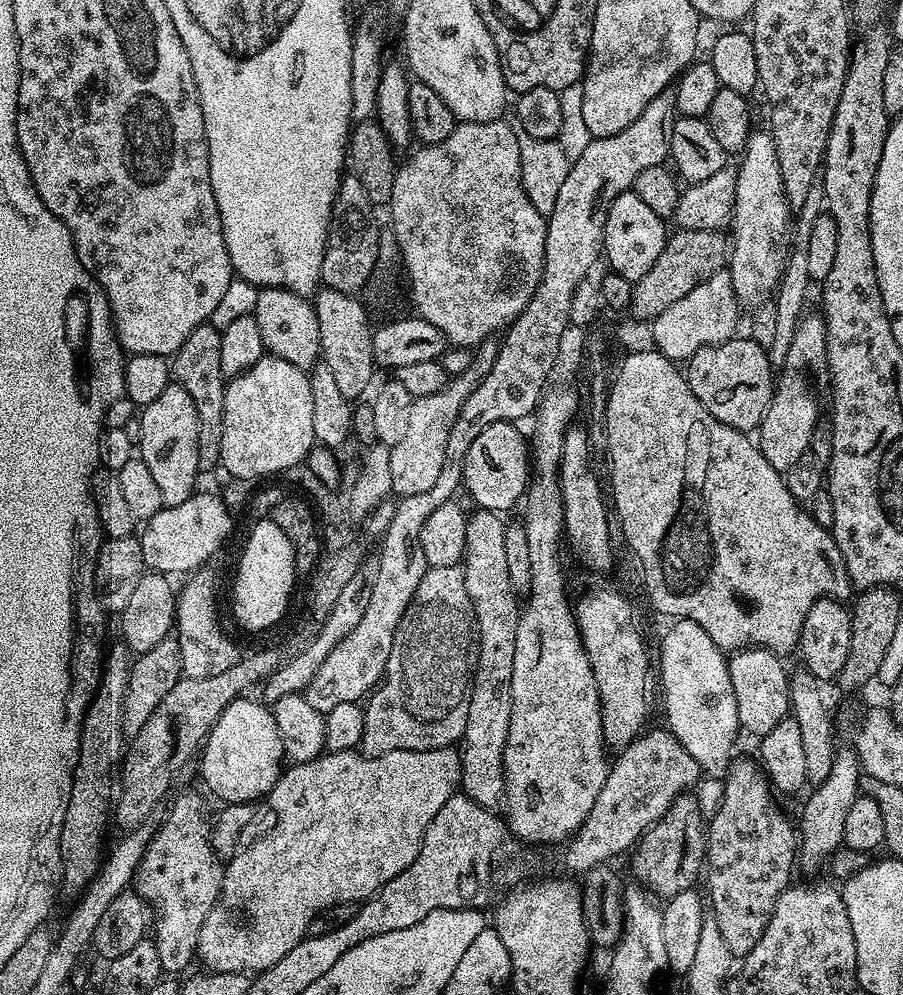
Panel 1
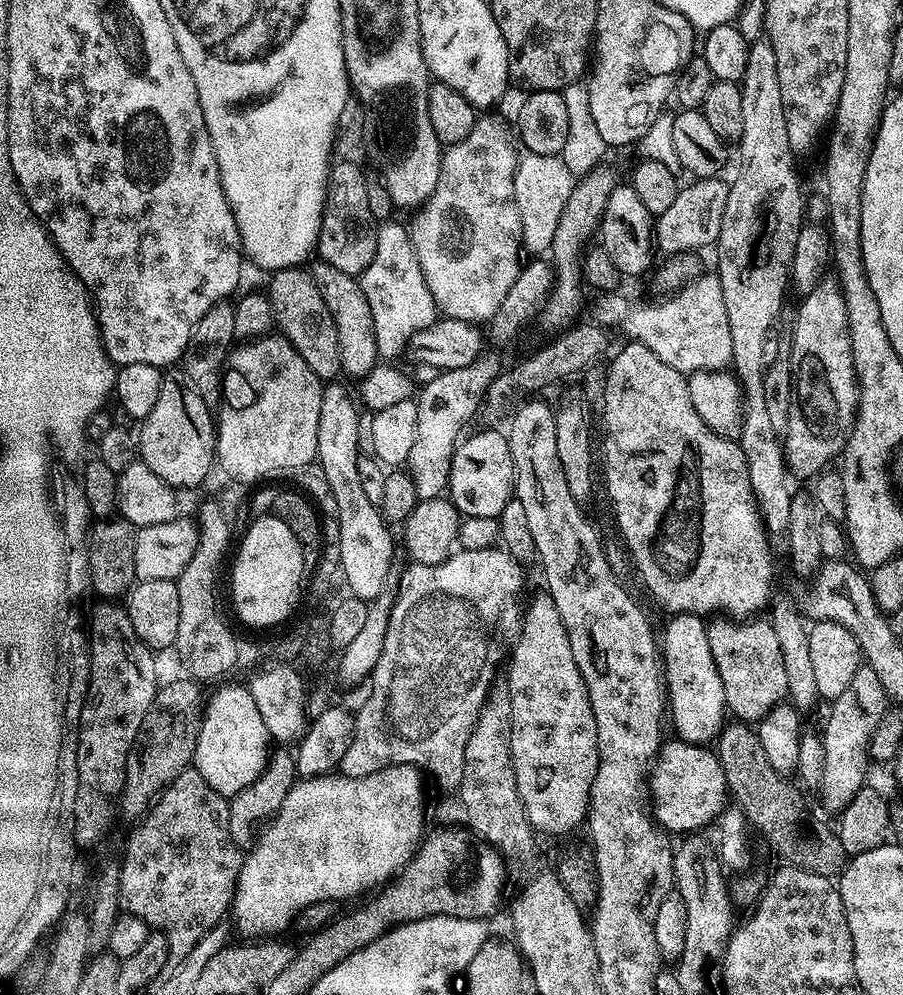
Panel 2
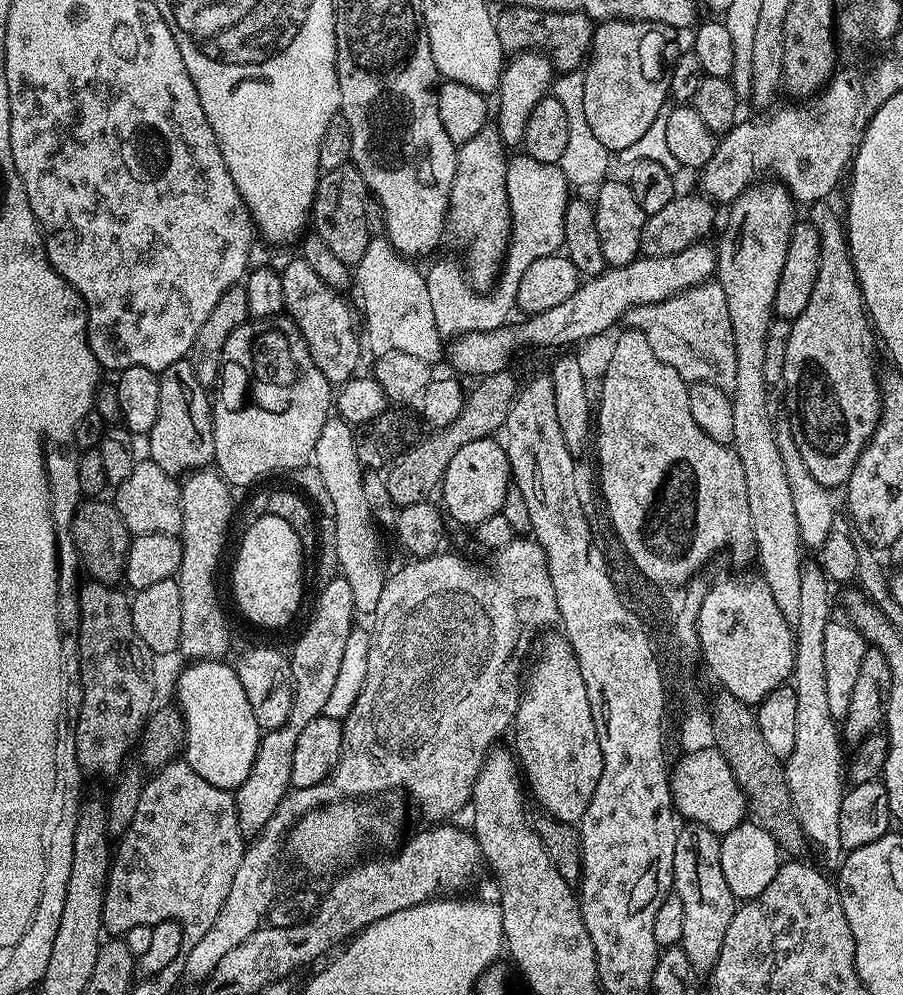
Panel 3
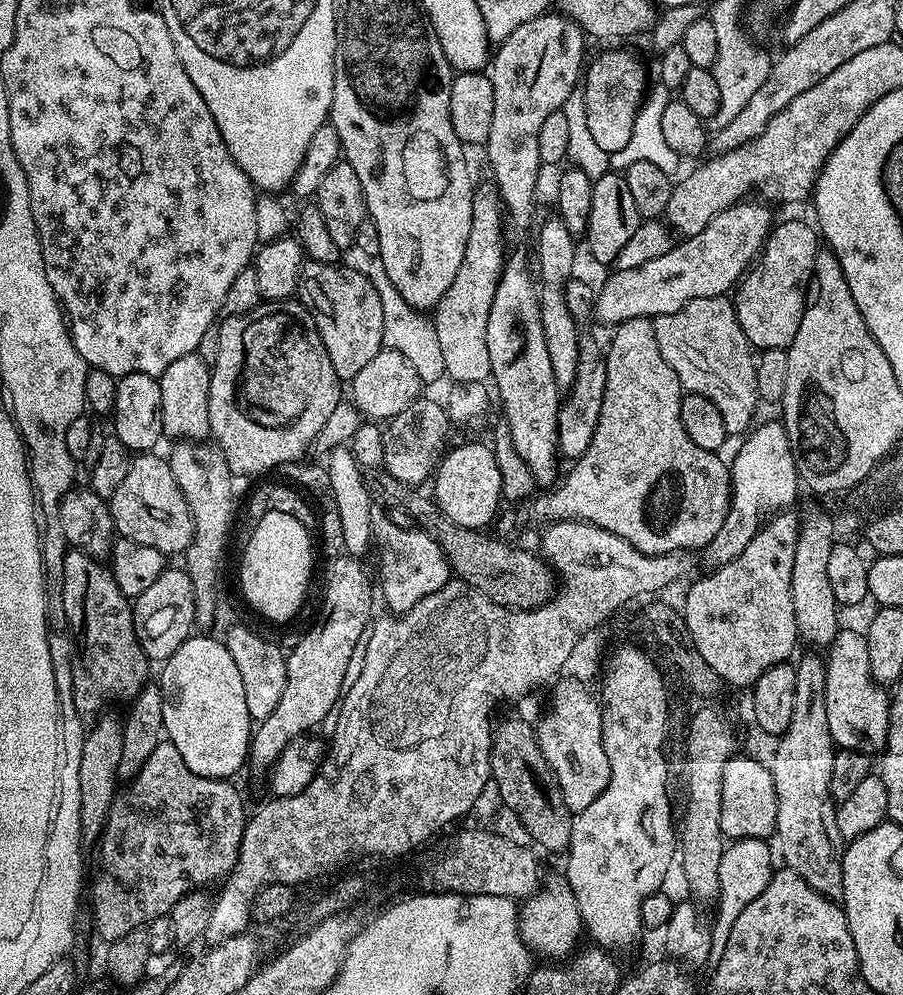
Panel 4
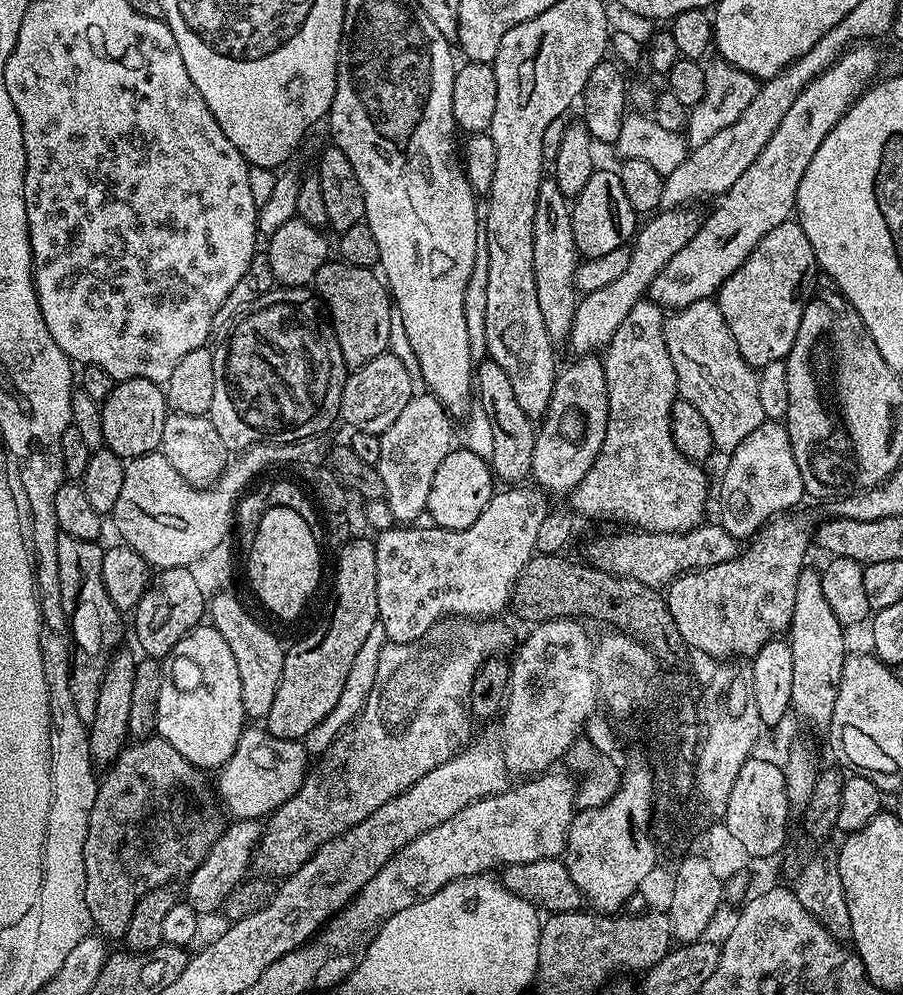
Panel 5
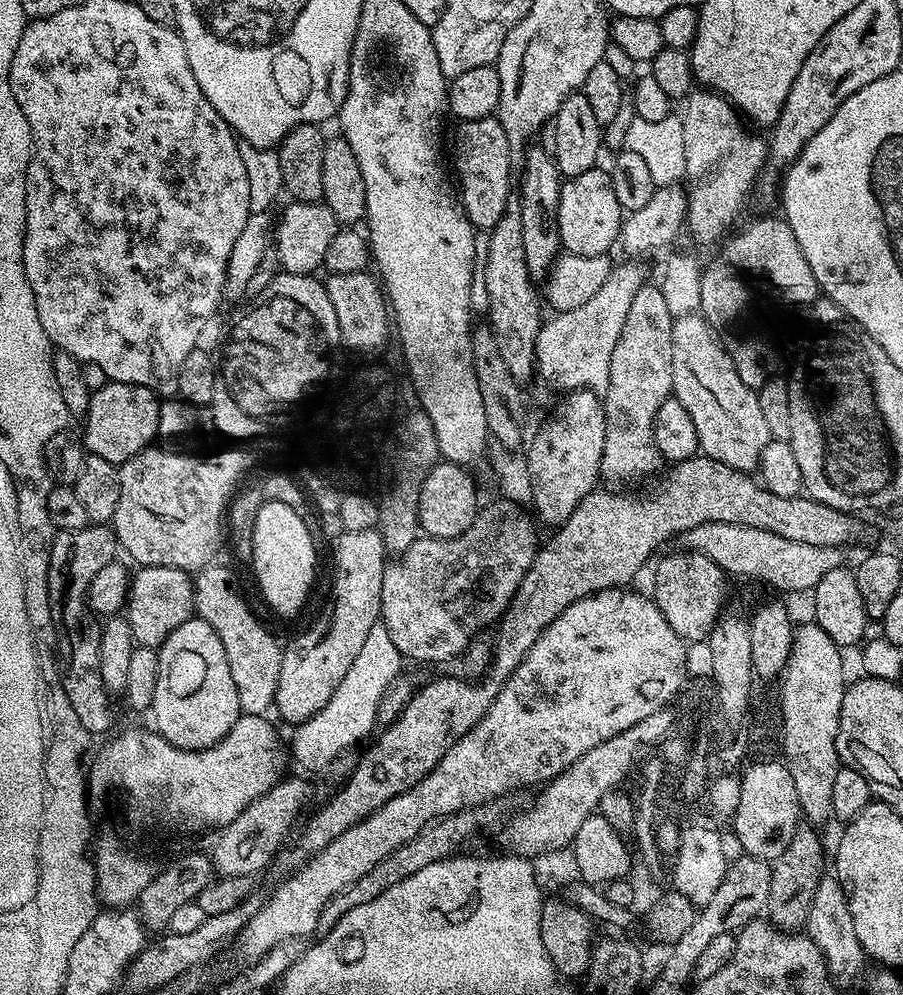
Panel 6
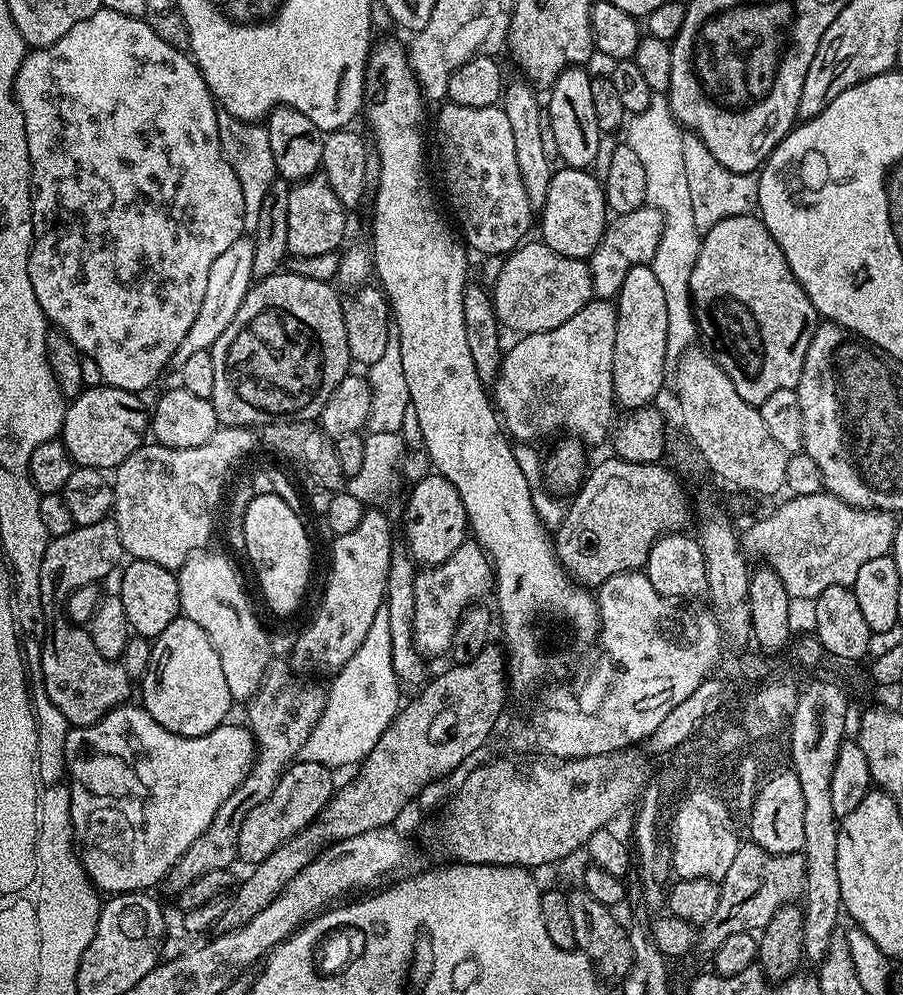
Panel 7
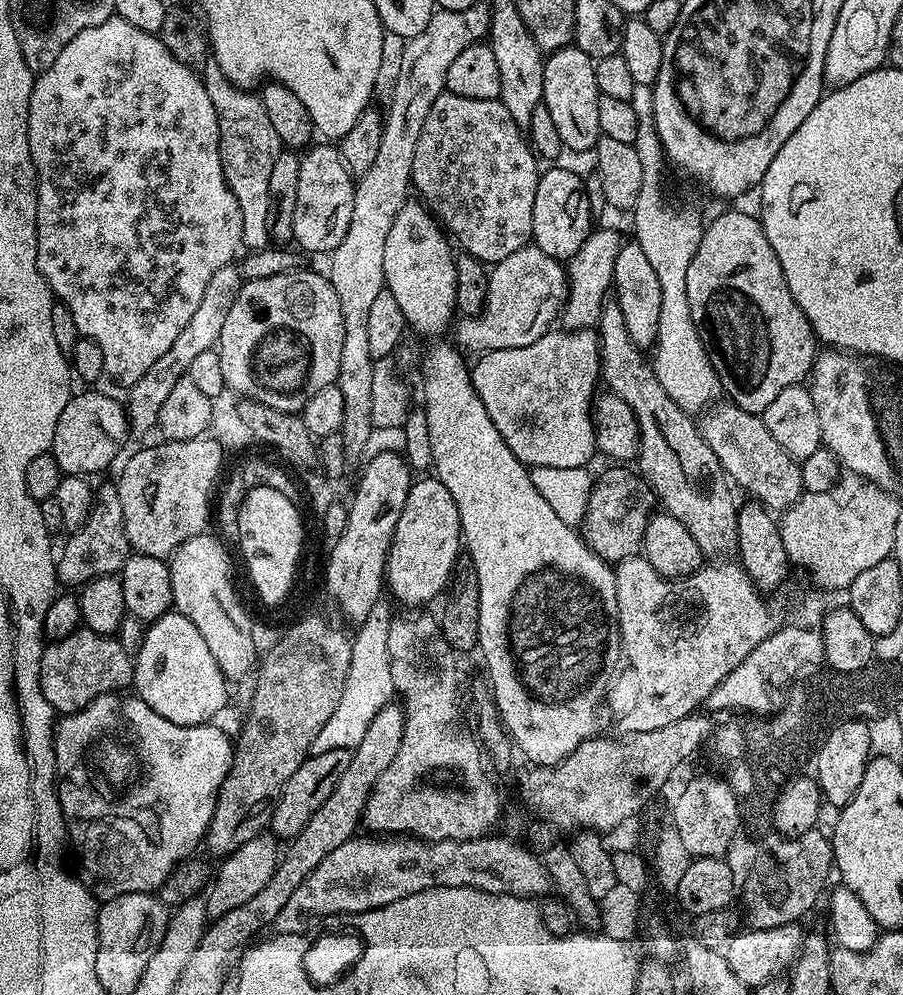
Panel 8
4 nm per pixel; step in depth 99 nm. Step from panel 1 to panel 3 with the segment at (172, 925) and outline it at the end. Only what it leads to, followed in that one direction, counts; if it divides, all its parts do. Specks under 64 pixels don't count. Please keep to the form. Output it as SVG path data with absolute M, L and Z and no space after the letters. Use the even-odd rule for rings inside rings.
M173 759L152 775L144 785L142 798L138 798L138 810L134 810L130 826L114 848L104 891L102 928L105 933L120 938L134 930L134 926L177 920L182 926L184 947L190 949L210 930L214 918L218 918L218 910L222 910L222 902L230 894L234 874L242 866L246 838L238 826L235 795L229 789L206 782L186 760Z

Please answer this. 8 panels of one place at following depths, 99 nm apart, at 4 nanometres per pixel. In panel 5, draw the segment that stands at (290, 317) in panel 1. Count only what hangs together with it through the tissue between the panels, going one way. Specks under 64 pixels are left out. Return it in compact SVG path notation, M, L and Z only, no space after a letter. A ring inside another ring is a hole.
M329 262L320 267L314 281L314 291L330 317L332 333L342 350L345 365L355 370L389 351L394 305L383 279L372 268L337 263Z

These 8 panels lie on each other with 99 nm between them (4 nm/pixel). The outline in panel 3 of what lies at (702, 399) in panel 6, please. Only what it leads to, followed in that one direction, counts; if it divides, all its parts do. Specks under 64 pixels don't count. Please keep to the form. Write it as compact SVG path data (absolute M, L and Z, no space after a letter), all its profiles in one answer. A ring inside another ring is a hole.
M719 282L699 284L657 304L632 308L625 314L623 323L646 334L646 342L650 342L654 354L666 366L674 366L683 380L713 384L725 390L735 387L738 358L734 350L734 326L730 324L726 290L722 290Z

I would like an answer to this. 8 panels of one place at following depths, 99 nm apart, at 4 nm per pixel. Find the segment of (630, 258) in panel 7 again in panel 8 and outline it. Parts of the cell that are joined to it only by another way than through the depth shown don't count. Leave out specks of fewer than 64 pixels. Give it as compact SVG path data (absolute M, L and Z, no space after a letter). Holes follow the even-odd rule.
M597 227L586 238L586 242L582 242L578 254L574 254L571 260L567 261L568 296L564 299L562 313L565 329L575 330L599 325L600 312L613 291L614 262L618 259L621 243L622 237L614 229Z

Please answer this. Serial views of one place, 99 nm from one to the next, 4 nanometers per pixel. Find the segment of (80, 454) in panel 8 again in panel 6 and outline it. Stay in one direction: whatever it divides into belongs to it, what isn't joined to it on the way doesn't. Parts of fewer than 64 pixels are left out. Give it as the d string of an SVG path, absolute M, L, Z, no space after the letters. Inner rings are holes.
M113 380L93 391L89 410L82 419L82 439L89 453L114 465L125 464L153 443L158 436L161 397L153 389L141 384L123 384Z

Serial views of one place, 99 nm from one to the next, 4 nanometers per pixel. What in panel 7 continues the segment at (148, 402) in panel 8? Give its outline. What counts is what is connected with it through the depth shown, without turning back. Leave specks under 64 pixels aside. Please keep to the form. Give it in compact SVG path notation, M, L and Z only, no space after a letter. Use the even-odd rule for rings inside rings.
M250 238L236 240L219 258L210 266L210 278L206 281L206 294L202 298L202 310L198 310L198 318L194 318L186 338L182 338L182 346L174 354L171 362L173 369L179 370L193 354L206 352L211 349L212 343L230 326L234 314L238 314L238 306L246 298L252 288L254 277L254 242Z

